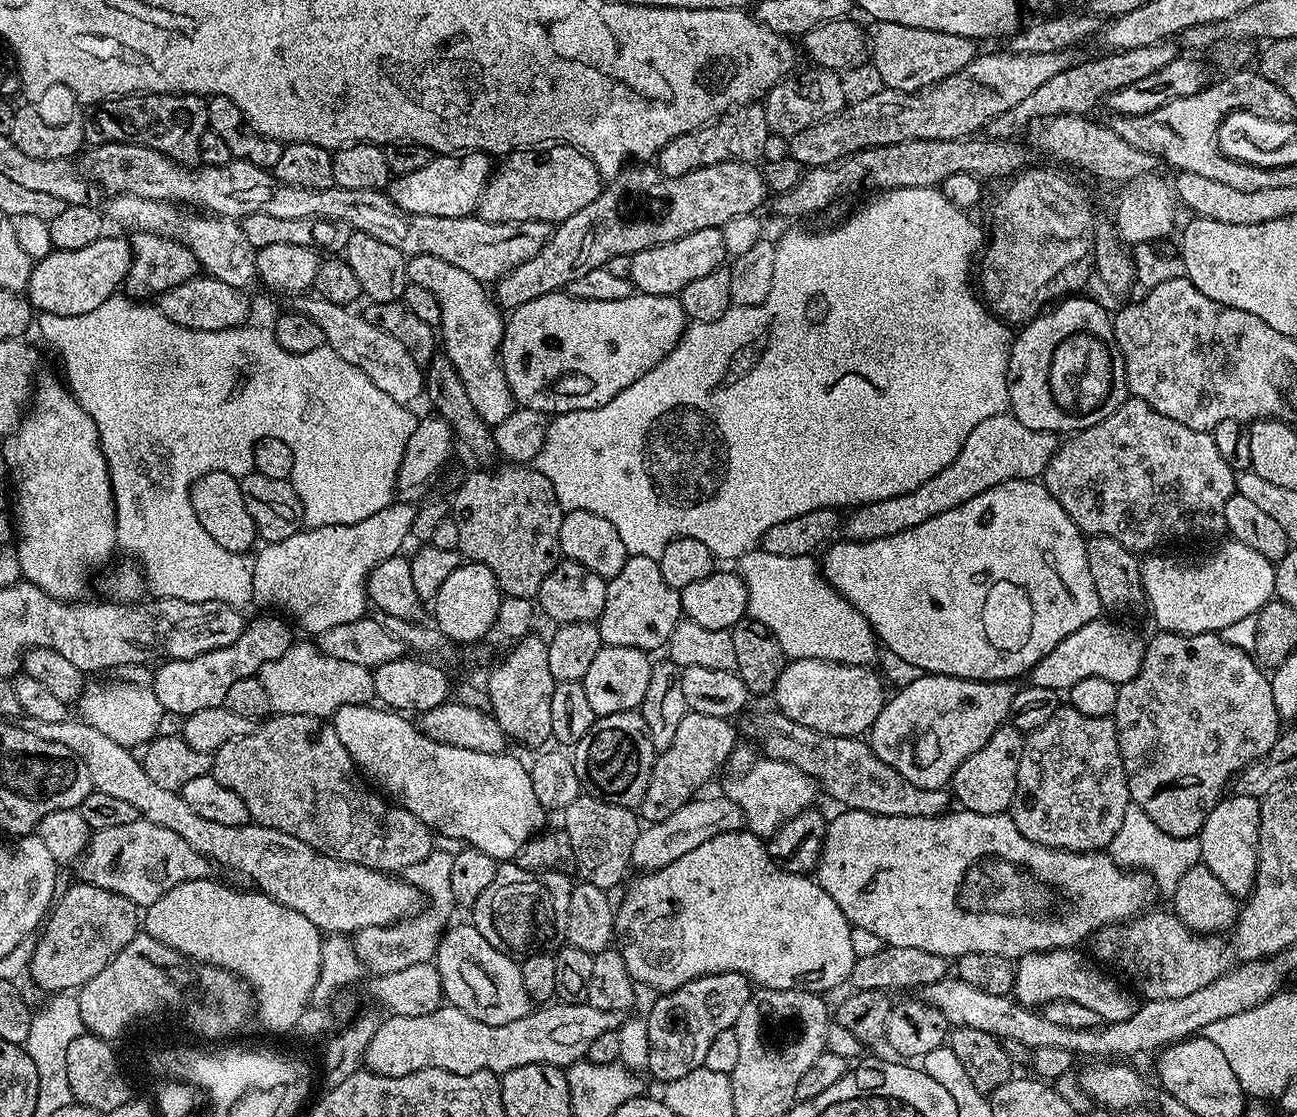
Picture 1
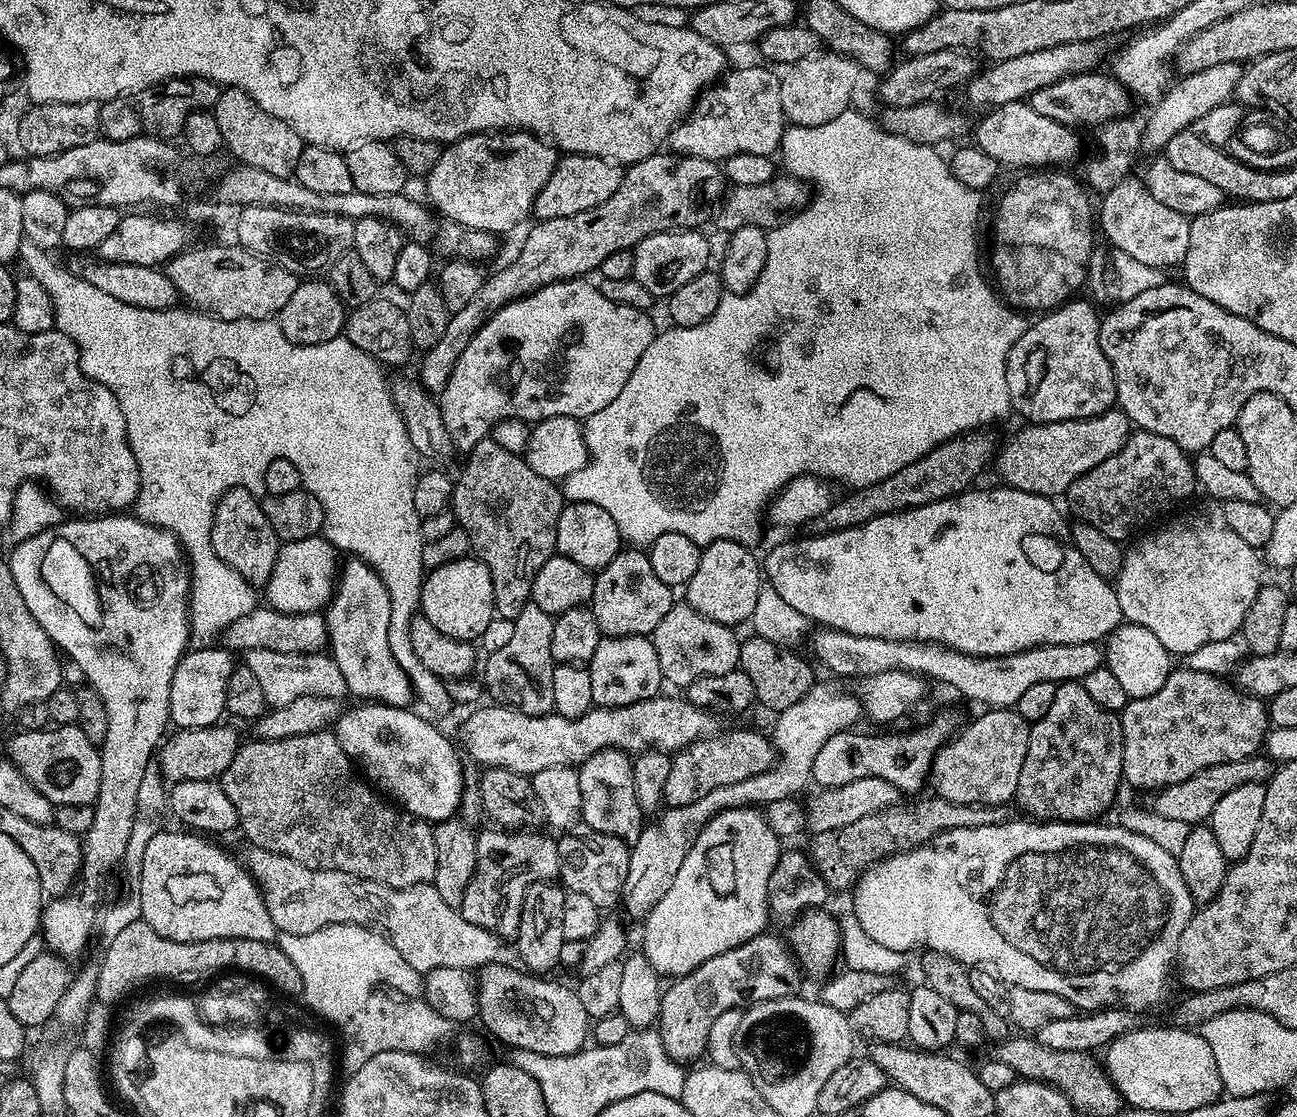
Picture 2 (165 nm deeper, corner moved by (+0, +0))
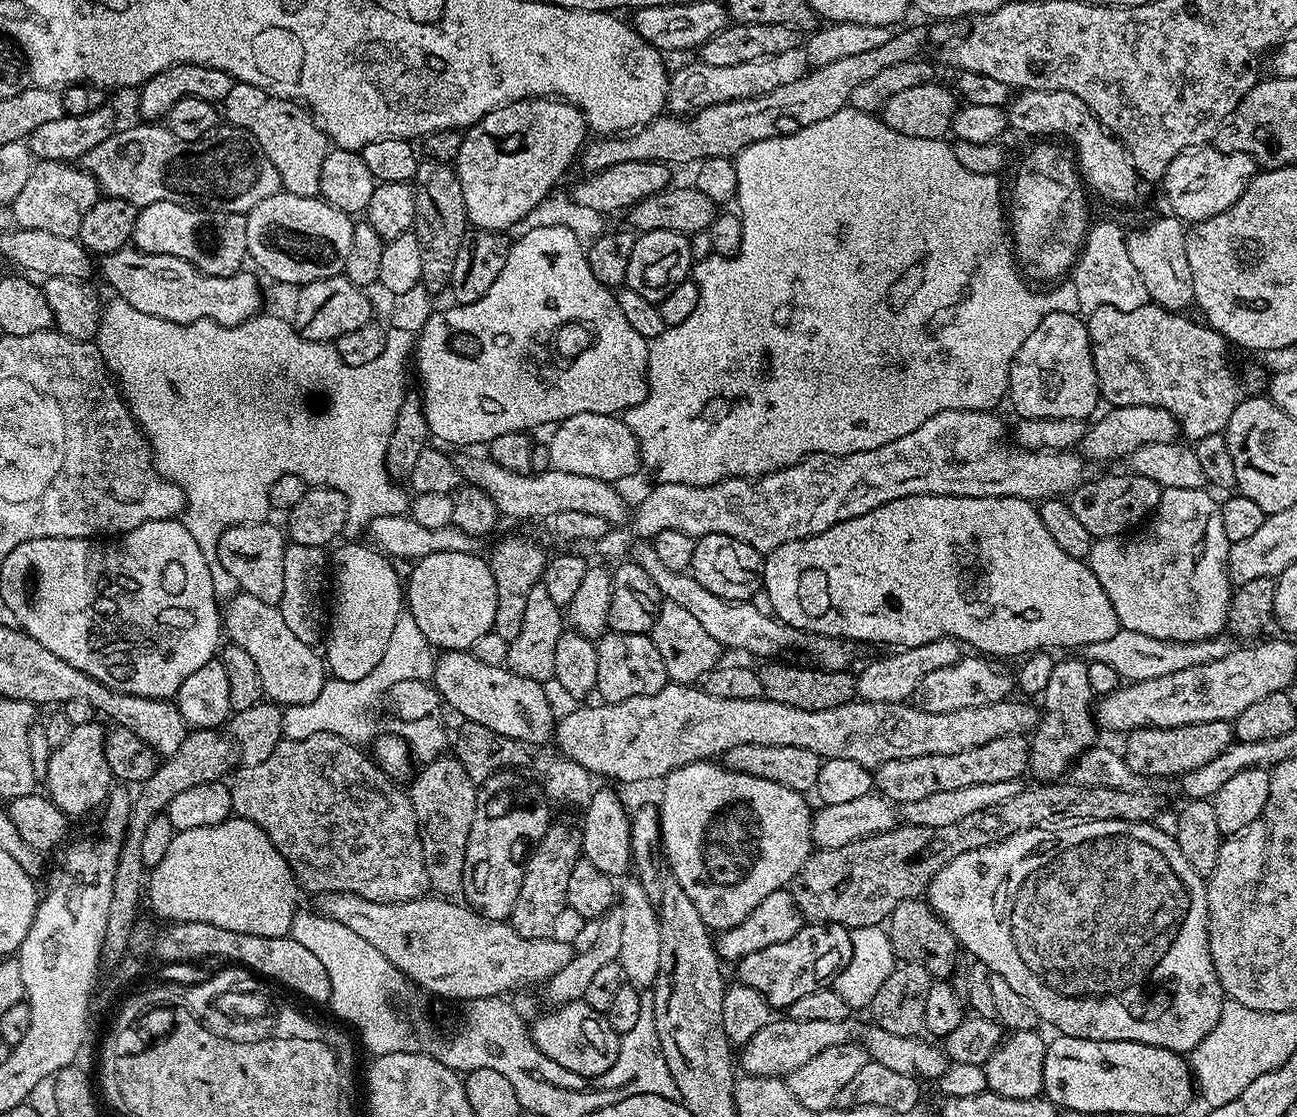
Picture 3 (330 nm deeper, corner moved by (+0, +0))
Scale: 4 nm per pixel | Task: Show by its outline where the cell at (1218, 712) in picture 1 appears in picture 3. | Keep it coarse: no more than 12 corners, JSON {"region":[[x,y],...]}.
{"region":[[1229,721],[1135,728],[1124,761],[1141,778],[1198,770],[1234,742]]}

